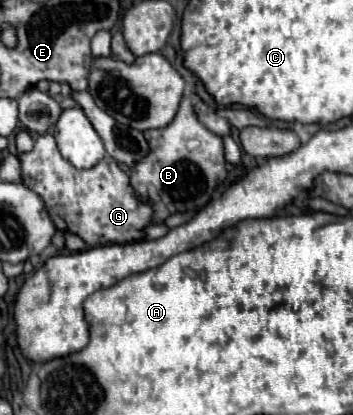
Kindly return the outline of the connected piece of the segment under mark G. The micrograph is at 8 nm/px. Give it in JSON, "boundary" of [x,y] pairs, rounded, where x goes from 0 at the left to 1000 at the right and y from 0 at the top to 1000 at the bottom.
{"boundary":[[[110,325],[88,369],[54,369],[65,441],[99,460],[133,499],[167,557],[224,566],[252,595],[309,586],[377,586],[411,571],[411,552],[433,533],[422,484],[382,470],[365,422],[331,398],[320,378],[286,383],[258,407],[212,407],[184,388],[156,349],[150,325]]]}

